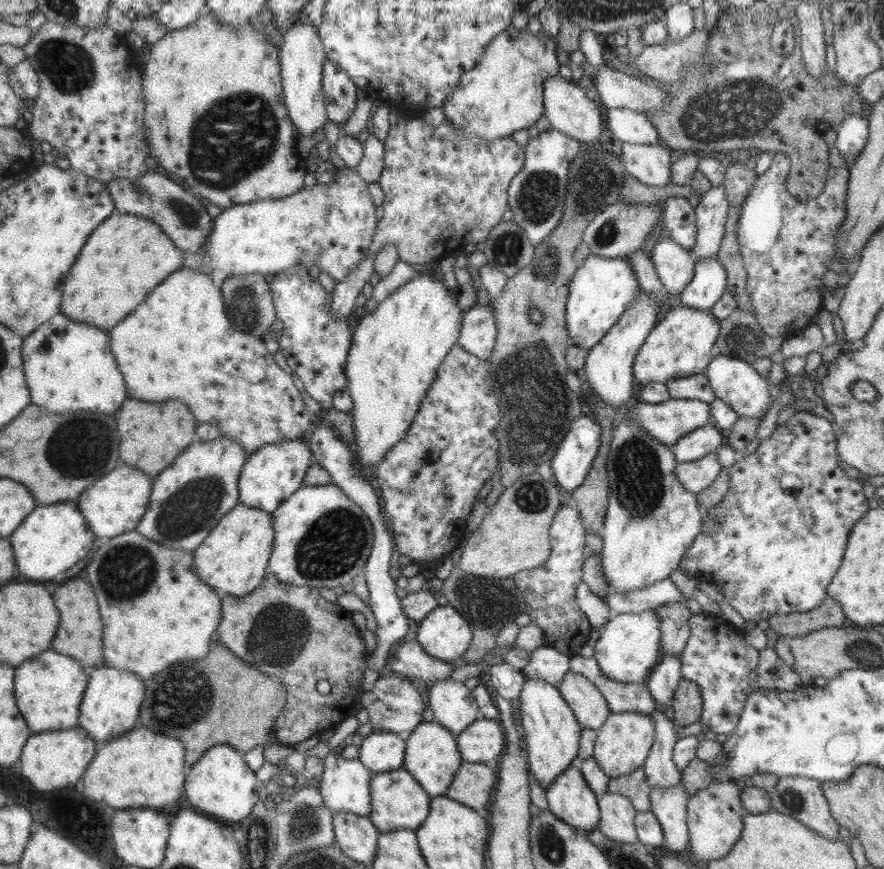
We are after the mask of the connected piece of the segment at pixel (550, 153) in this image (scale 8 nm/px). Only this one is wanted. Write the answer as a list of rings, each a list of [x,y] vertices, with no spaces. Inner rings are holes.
[[[548,129],[536,138],[529,138],[525,159],[520,172],[510,181],[507,190],[507,203],[513,212],[513,221],[524,229],[533,246],[544,244],[552,230],[562,218],[567,191],[567,170],[577,157],[582,146],[577,140],[556,129]]]

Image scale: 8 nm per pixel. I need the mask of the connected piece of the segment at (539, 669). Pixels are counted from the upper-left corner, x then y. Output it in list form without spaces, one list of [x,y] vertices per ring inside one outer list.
[[[546,644],[530,653],[528,664],[522,669],[525,678],[541,678],[552,684],[559,683],[570,668],[570,654]]]

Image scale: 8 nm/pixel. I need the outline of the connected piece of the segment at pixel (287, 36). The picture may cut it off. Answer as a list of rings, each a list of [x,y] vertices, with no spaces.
[[[294,22],[284,31],[284,43],[280,48],[281,83],[284,95],[284,105],[288,117],[296,127],[299,137],[310,138],[316,130],[323,128],[329,122],[324,108],[324,95],[321,89],[323,64],[327,60],[318,29],[310,23]]]

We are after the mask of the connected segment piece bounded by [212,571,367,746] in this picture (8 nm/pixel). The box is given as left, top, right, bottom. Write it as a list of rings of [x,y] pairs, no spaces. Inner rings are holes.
[[[267,571],[262,584],[252,592],[244,596],[223,595],[221,603],[221,619],[212,643],[226,645],[237,658],[273,676],[286,687],[286,704],[275,720],[273,741],[295,746],[334,728],[346,717],[359,714],[364,693],[360,683],[367,667],[367,656],[360,630],[353,623],[353,612],[344,610],[337,602],[325,600],[316,588],[283,584],[270,571]],[[320,680],[330,683],[329,694],[322,695],[316,689]]]

